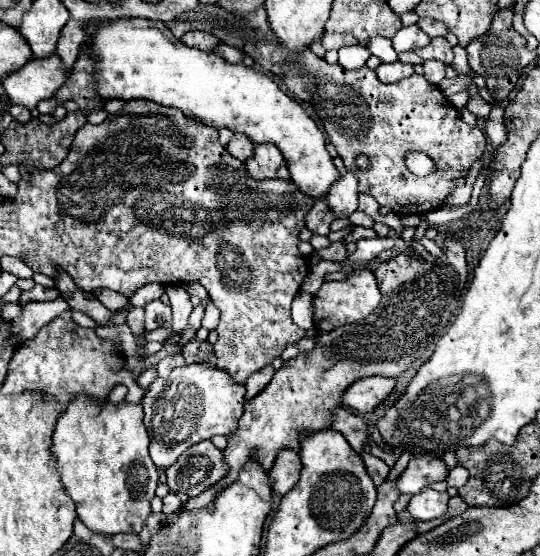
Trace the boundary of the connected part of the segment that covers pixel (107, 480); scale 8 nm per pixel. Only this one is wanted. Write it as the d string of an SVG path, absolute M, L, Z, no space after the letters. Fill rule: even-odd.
M88 394L76 396L54 428L56 470L76 504L78 518L94 532L140 532L150 514L150 500L158 486L158 470L148 454L148 432L142 422L142 404L96 402Z

